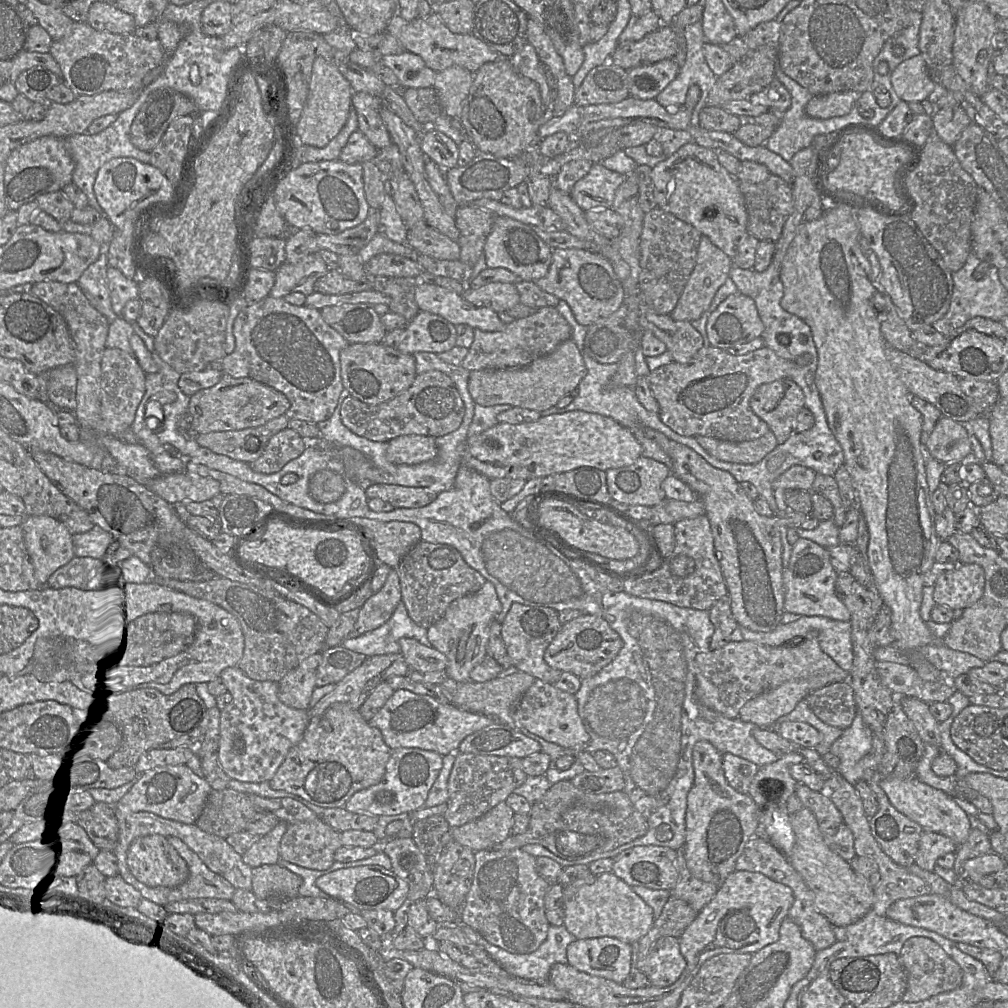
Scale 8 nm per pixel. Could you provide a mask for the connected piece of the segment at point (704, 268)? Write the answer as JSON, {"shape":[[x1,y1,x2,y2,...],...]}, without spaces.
{"shape":[[702,235,698,246,694,269,685,285,685,288,671,312,675,321,692,322,699,319,709,308,717,290,725,283,733,267,731,258,715,246,711,240]]}

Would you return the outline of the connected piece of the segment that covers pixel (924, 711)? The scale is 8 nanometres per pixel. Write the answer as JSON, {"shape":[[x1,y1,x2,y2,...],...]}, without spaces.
{"shape":[[900,696,901,707,925,744,936,746,941,751,939,724,929,710,929,705,915,697]]}

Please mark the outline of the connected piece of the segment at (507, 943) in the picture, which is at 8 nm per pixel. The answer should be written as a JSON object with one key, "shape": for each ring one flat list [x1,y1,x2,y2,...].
{"shape":[[523,849,477,851,473,880,459,911,459,923,470,926,490,944,507,952,519,955,533,953,546,939,550,926,544,906,544,897,549,887,550,884,537,872,536,858]]}

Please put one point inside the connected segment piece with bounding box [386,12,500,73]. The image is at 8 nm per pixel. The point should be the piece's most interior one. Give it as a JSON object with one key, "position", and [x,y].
{"position":[430,38]}

